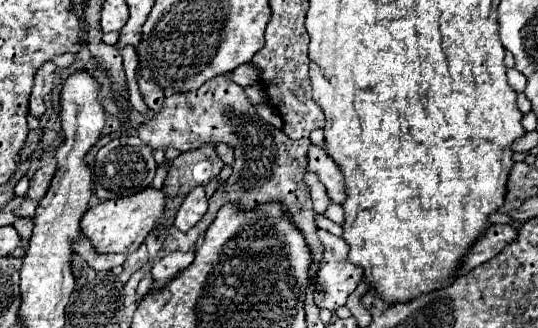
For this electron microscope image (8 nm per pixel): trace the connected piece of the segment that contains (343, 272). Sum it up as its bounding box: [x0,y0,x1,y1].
[311,229,361,311]

